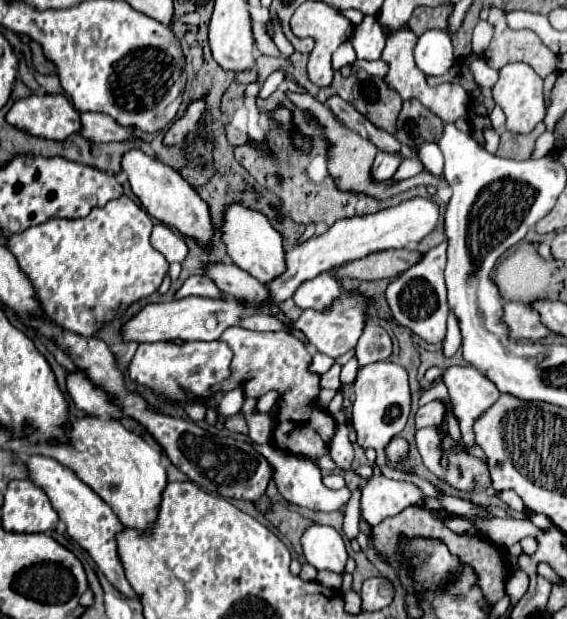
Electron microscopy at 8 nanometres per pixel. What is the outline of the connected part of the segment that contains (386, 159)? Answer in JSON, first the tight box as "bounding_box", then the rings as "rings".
{"bounding_box":[370,152,400,182],"rings":[[[378,152],[376,154],[376,160],[370,168],[370,176],[374,182],[384,182],[384,180],[390,180],[400,164],[400,156],[398,154],[386,154],[386,152]]]}

